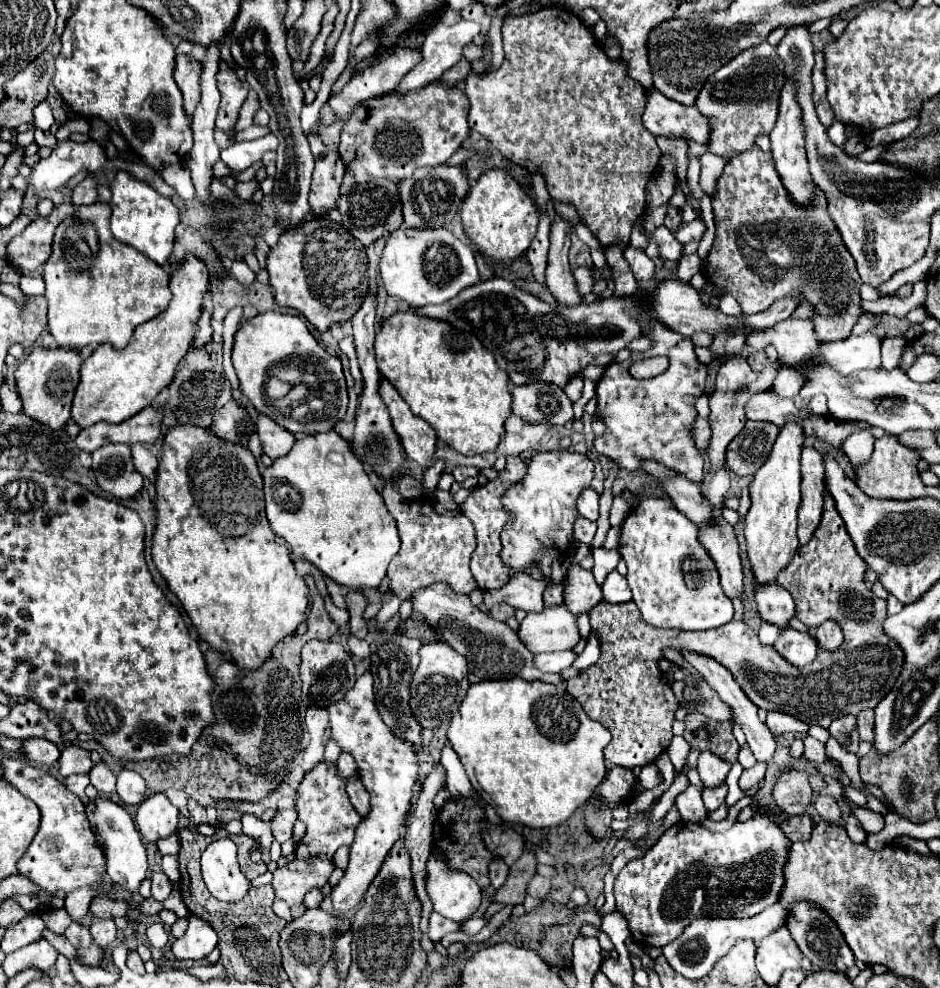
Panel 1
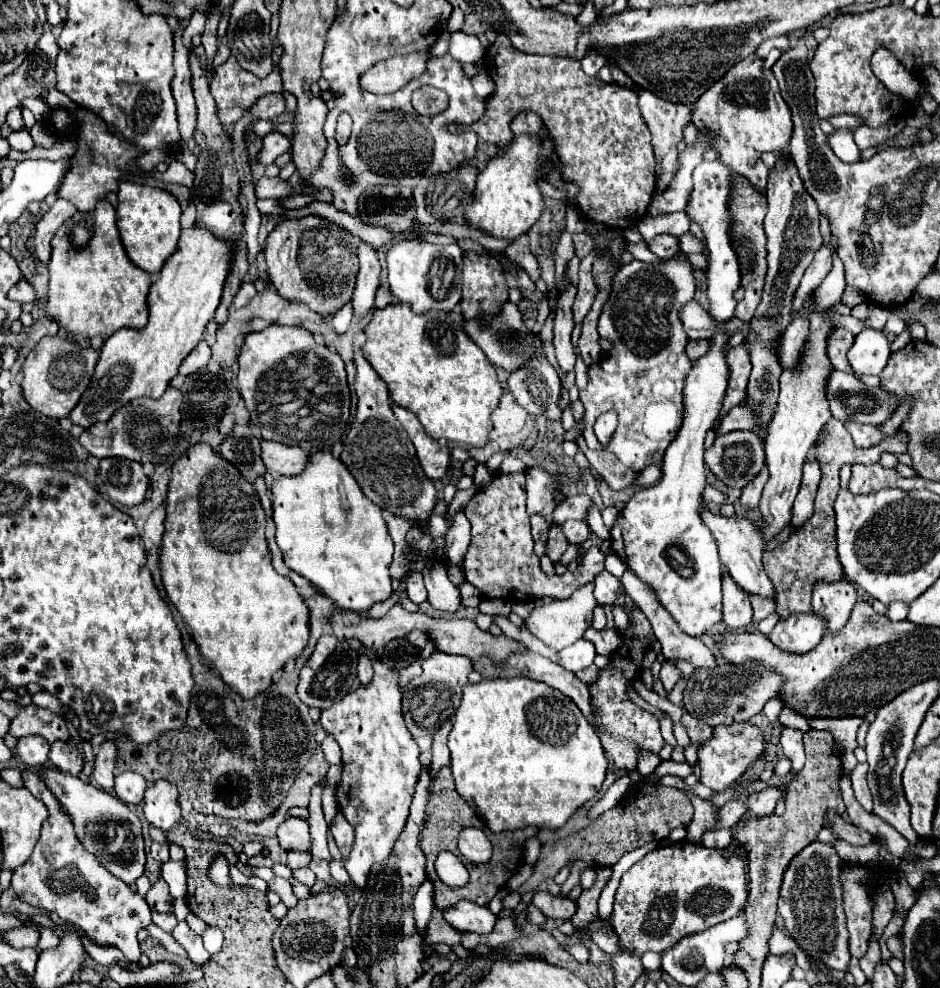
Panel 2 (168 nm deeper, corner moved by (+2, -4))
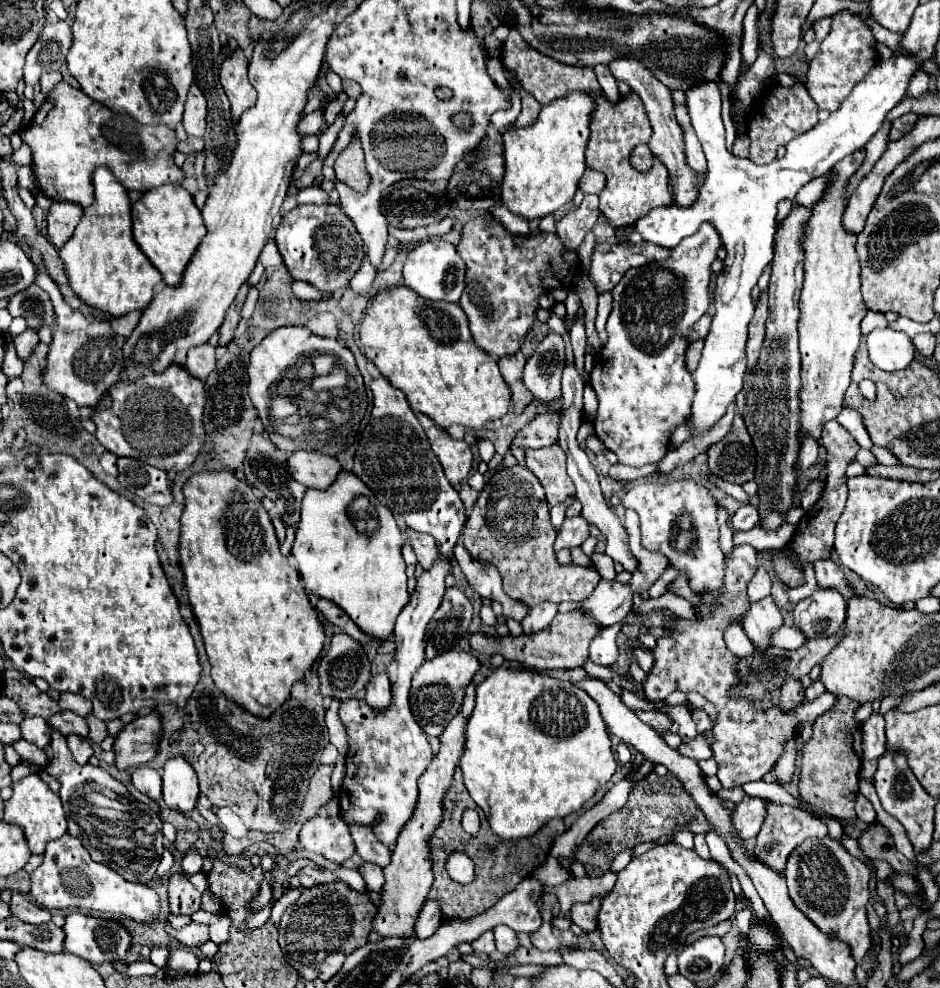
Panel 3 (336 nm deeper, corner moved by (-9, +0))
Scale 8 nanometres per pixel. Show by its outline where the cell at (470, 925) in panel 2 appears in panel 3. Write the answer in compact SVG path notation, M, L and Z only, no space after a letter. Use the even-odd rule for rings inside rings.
M496 926L494 930L494 940L496 940L496 948L502 954L512 954L518 948L518 940L516 940L516 932L510 930L508 926Z

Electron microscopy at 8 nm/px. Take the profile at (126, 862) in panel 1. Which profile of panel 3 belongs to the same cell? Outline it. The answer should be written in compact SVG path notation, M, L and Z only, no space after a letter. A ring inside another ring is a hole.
M52 730L50 748L52 748L52 760L46 766L42 766L42 772L48 772L52 778L56 778L62 784L60 798L68 820L68 832L86 846L86 850L96 862L110 866L122 878L142 884L154 878L156 866L164 852L160 818L146 804L138 802L126 790L126 786L114 780L104 768L92 764L80 766L72 758L66 746L66 738L56 730ZM100 832L118 832L118 836L100 838ZM118 846L132 846L132 848L118 848ZM108 848L110 848L110 858L108 858Z

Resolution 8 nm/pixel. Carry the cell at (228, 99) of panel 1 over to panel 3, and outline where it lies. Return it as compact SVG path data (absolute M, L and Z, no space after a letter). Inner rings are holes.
M236 48L220 66L220 82L230 98L234 122L238 122L238 118L256 102L256 90L248 80L248 64L250 60L244 50Z

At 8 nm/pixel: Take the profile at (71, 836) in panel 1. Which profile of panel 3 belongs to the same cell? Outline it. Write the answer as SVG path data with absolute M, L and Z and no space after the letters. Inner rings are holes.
M72 834L46 844L44 862L30 874L30 896L46 910L78 910L86 914L102 912L114 918L126 916L142 926L152 926L160 916L160 898L148 884L128 882L106 864L94 862L86 848Z

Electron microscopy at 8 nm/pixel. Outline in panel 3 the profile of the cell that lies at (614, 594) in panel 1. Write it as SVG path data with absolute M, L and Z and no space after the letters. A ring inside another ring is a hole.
M592 554L592 562L598 570L598 574L604 580L616 580L616 570L614 570L614 560L606 554Z

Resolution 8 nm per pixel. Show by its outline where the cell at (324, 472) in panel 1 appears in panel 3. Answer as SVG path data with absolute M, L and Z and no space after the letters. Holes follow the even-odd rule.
M342 470L330 490L306 490L302 498L300 522L292 544L292 556L298 562L308 594L336 602L366 634L376 640L386 640L392 634L394 620L408 602L406 564L402 560L404 536L396 526L394 514L374 498L374 492L352 472Z

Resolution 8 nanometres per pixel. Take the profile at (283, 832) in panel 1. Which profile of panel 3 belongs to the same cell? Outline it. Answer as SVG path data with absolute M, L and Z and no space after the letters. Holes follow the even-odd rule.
M314 816L300 830L300 846L330 862L342 864L354 856L354 842L340 816Z

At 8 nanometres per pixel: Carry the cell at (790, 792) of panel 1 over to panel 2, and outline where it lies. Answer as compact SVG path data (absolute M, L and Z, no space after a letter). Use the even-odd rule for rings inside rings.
M769 786L769 788L765 788L763 792L749 796L749 800L747 800L749 814L755 814L757 818L771 816L779 798L781 798L781 794L779 794L779 790L777 790L775 786Z

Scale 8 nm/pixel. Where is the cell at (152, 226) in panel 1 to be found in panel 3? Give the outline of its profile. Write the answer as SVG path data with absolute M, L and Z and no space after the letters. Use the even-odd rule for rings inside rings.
M166 184L144 192L144 196L132 204L134 240L148 260L160 270L166 284L176 286L180 276L206 234L200 210L196 208L188 190L180 184Z

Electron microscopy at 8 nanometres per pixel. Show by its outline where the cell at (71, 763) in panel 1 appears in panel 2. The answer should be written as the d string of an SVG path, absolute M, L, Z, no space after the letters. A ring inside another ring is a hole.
M53 742L51 752L49 752L49 760L59 770L67 770L69 774L75 774L75 776L83 770L83 762L85 762L79 748L71 742Z

